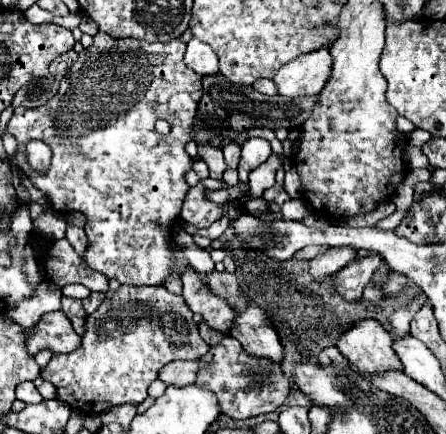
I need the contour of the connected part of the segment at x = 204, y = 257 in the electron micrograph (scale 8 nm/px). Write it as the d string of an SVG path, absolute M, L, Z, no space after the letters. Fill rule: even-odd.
M189 241L183 251L185 251L185 255L187 255L187 259L189 259L189 263L191 263L193 269L197 269L197 271L201 271L201 273L213 271L211 255L209 255L205 249L201 249L201 247L197 247L193 241Z

